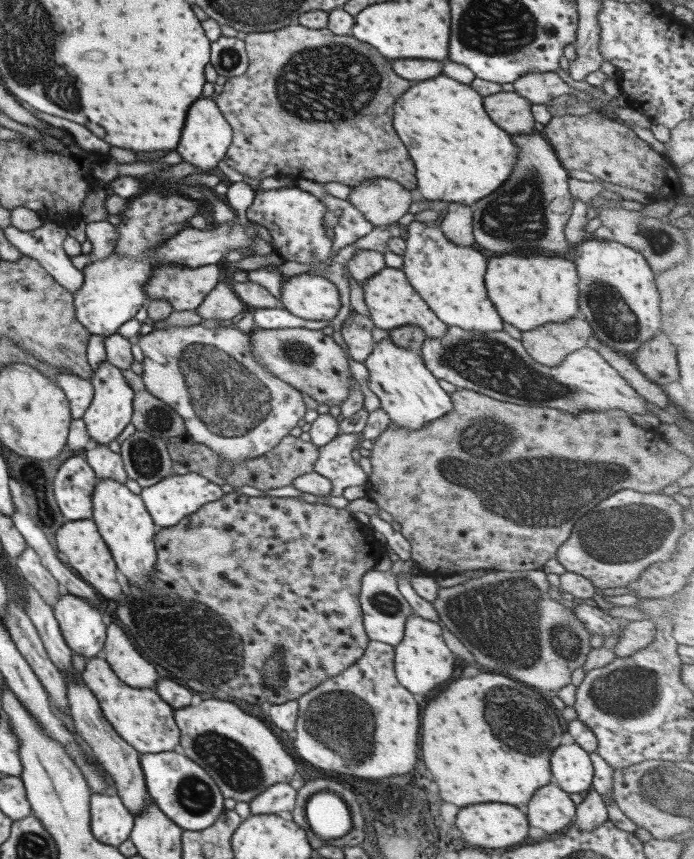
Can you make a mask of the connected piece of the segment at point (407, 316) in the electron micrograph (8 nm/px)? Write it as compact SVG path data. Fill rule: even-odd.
M383 267L378 273L366 278L360 287L370 320L375 327L381 330L388 332L403 325L415 325L423 330L427 338L439 338L448 327L444 322L439 321L423 299L415 294L415 290L407 282L401 269Z

